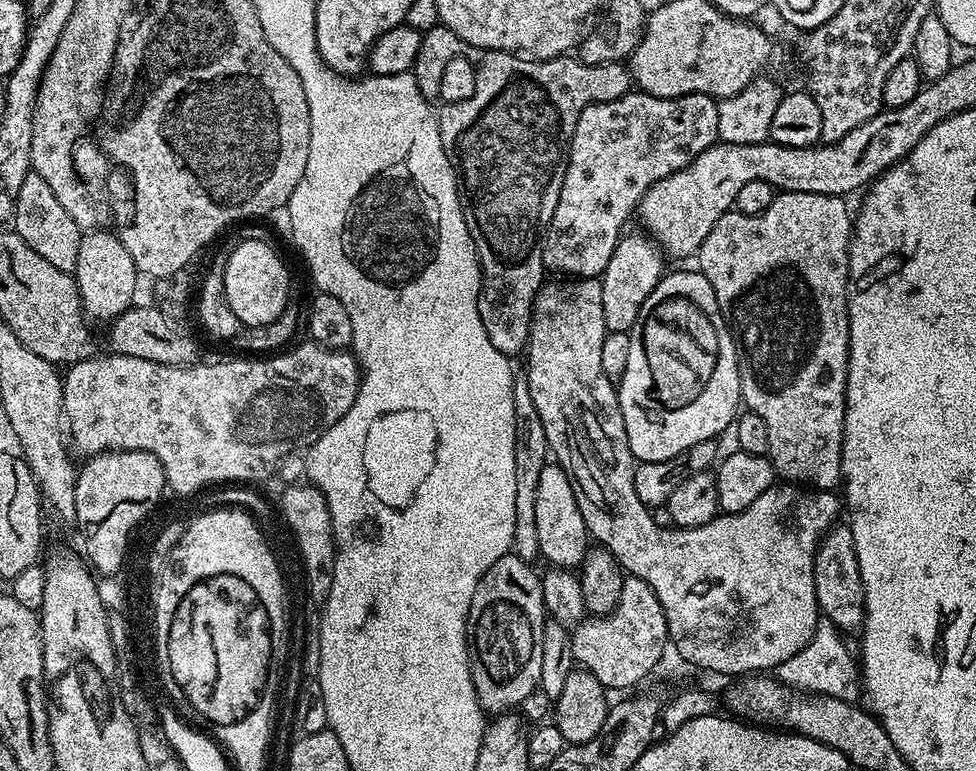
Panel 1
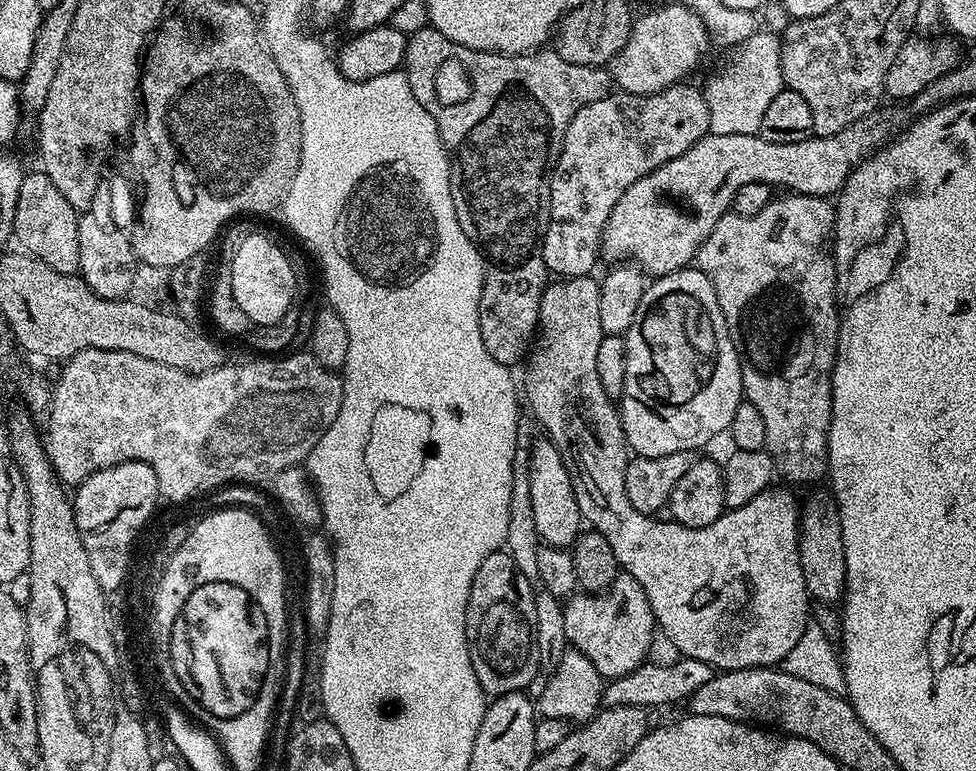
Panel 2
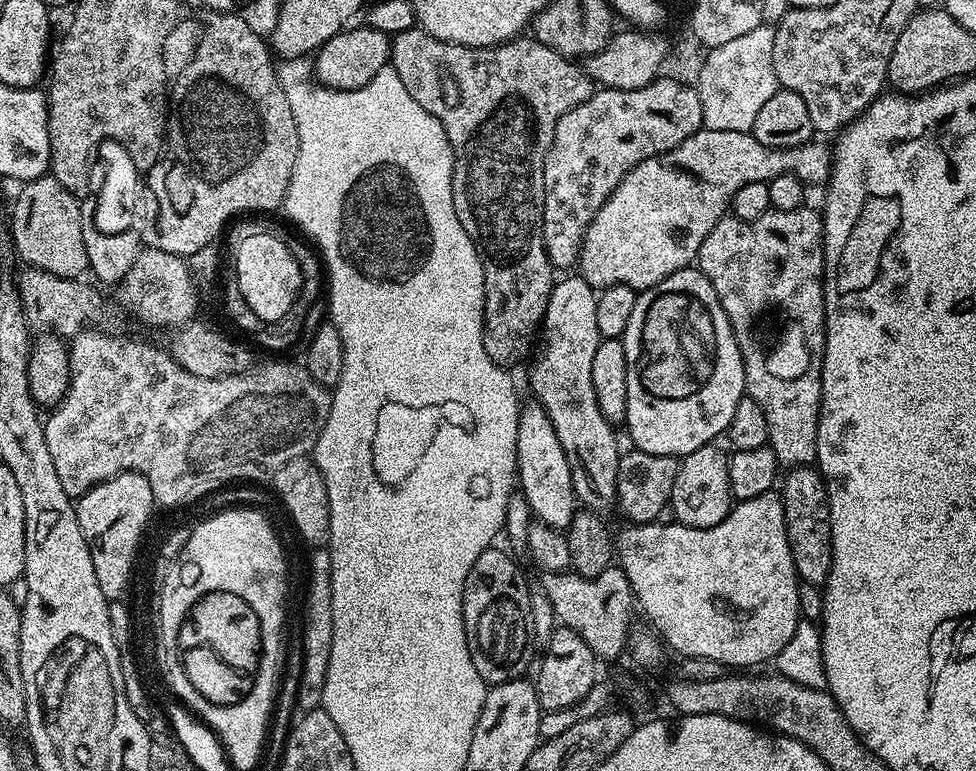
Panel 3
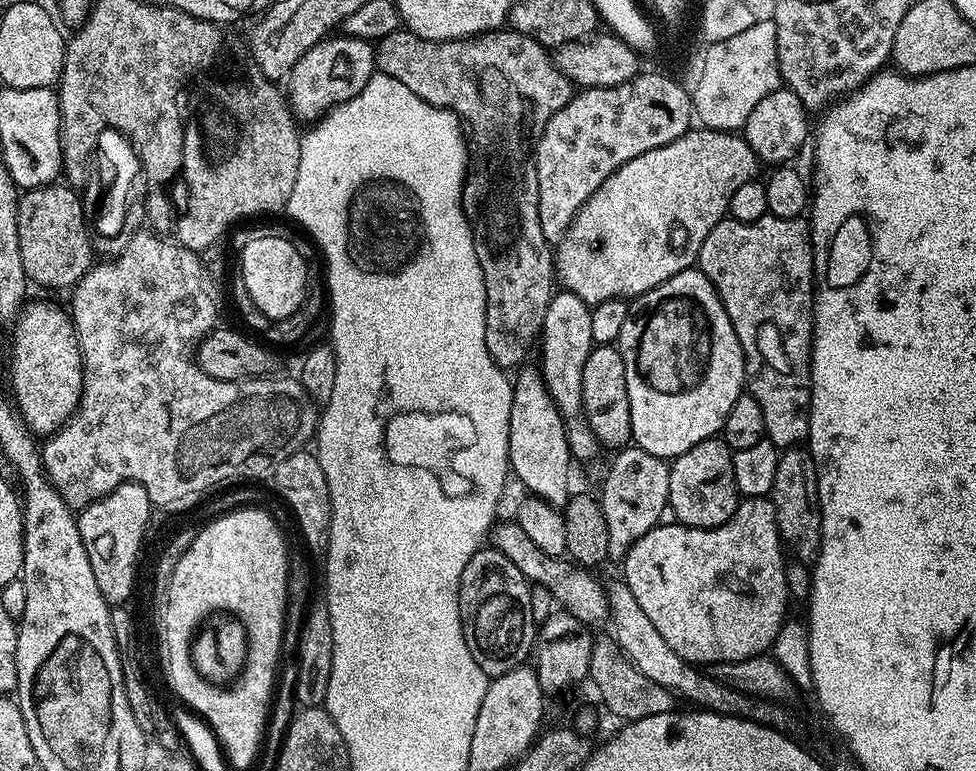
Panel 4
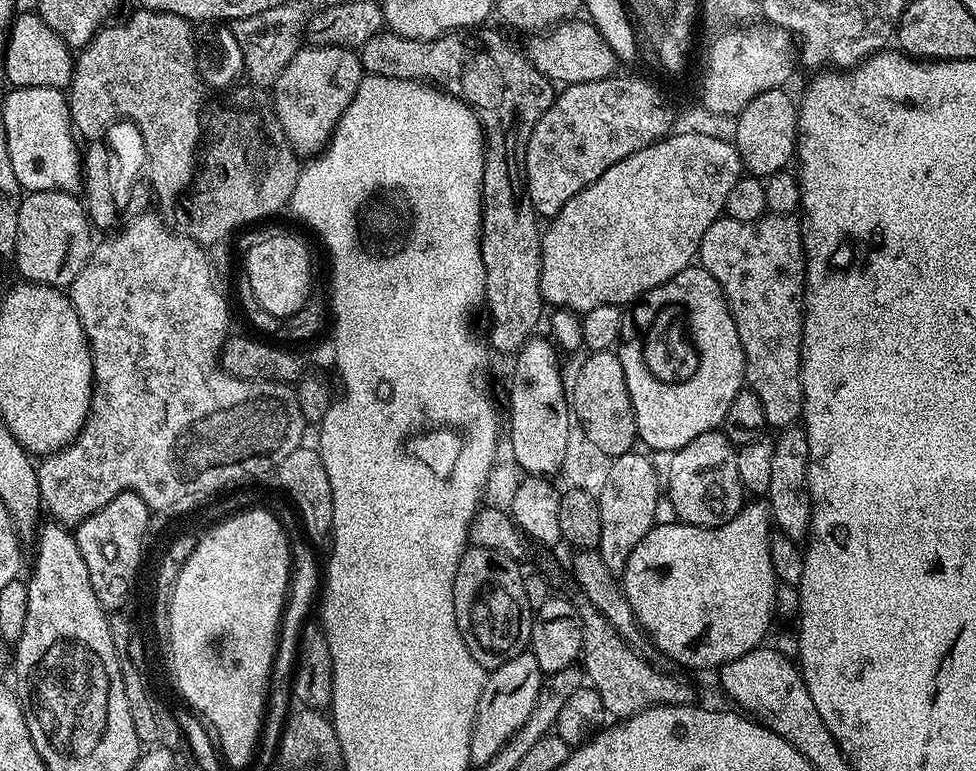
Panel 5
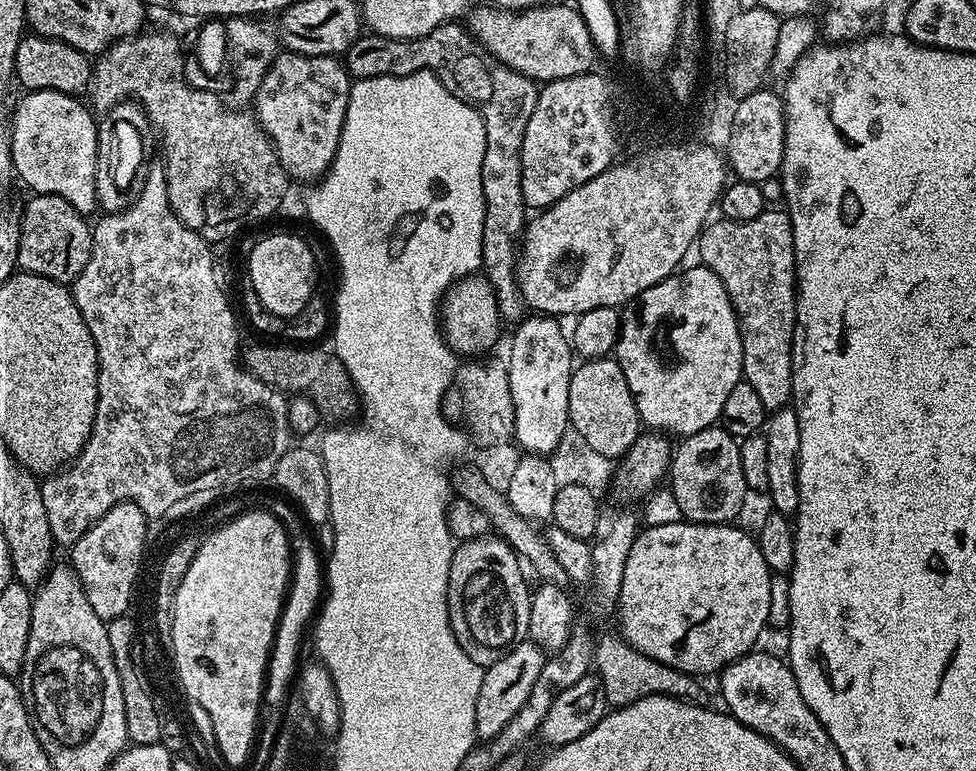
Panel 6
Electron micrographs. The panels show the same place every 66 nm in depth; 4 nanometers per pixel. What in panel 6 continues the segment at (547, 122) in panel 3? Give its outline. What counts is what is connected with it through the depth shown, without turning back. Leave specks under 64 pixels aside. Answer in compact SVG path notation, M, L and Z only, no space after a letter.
M449 22L440 24L430 34L413 40L399 40L398 38L386 38L375 34L362 34L350 46L342 57L342 63L348 70L349 76L356 80L369 80L379 76L409 76L415 72L425 70L435 74L439 80L460 100L466 101L479 111L484 120L484 129L488 139L488 149L484 151L484 170L487 175L484 178L484 229L482 230L482 268L486 273L486 279L491 284L498 298L498 310L501 321L516 322L525 315L526 305L520 296L520 287L516 285L516 265L518 253L522 243L522 237L526 231L526 205L522 198L522 138L526 134L526 122L530 122L530 114L534 114L536 94L538 91L537 81L528 76L523 76L518 70L502 63L494 54L482 47L476 41L476 37L468 31L467 27L459 23Z

